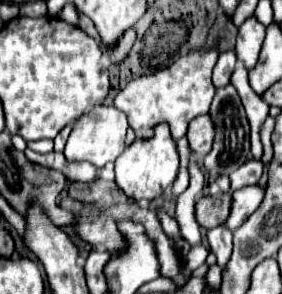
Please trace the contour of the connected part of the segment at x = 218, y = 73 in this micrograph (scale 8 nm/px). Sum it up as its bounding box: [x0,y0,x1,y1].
[213,51,237,89]

